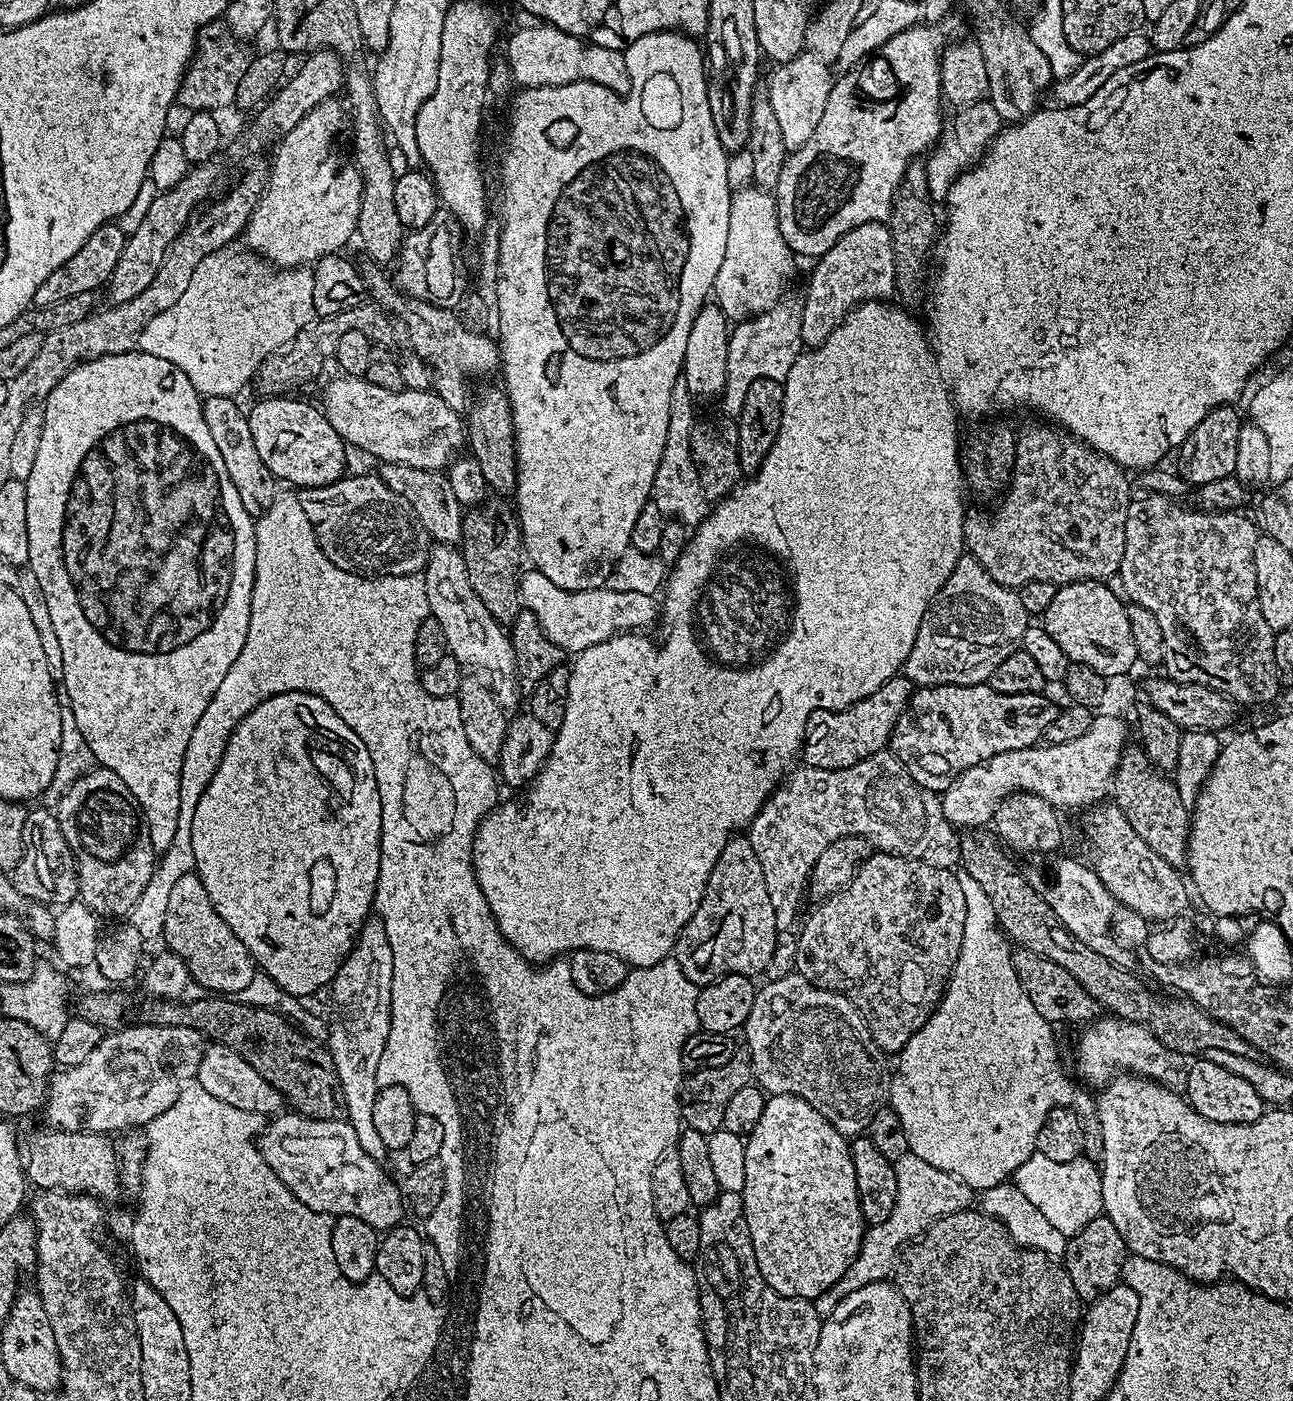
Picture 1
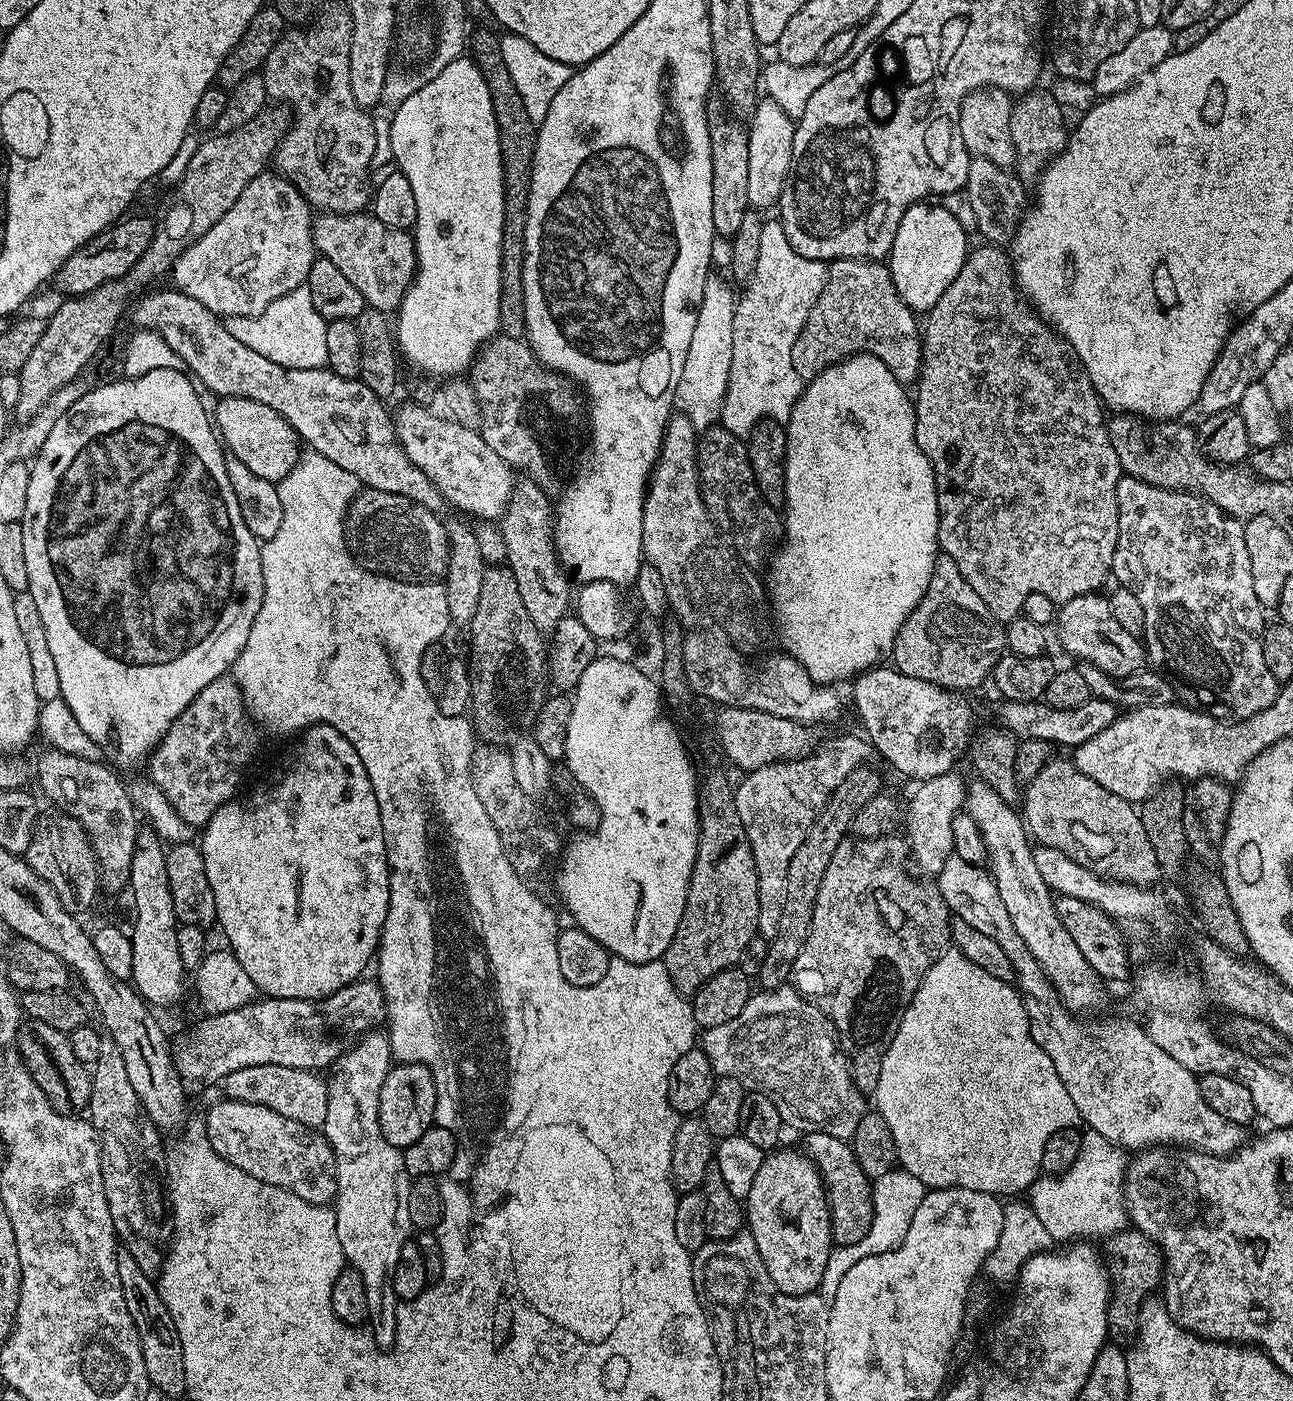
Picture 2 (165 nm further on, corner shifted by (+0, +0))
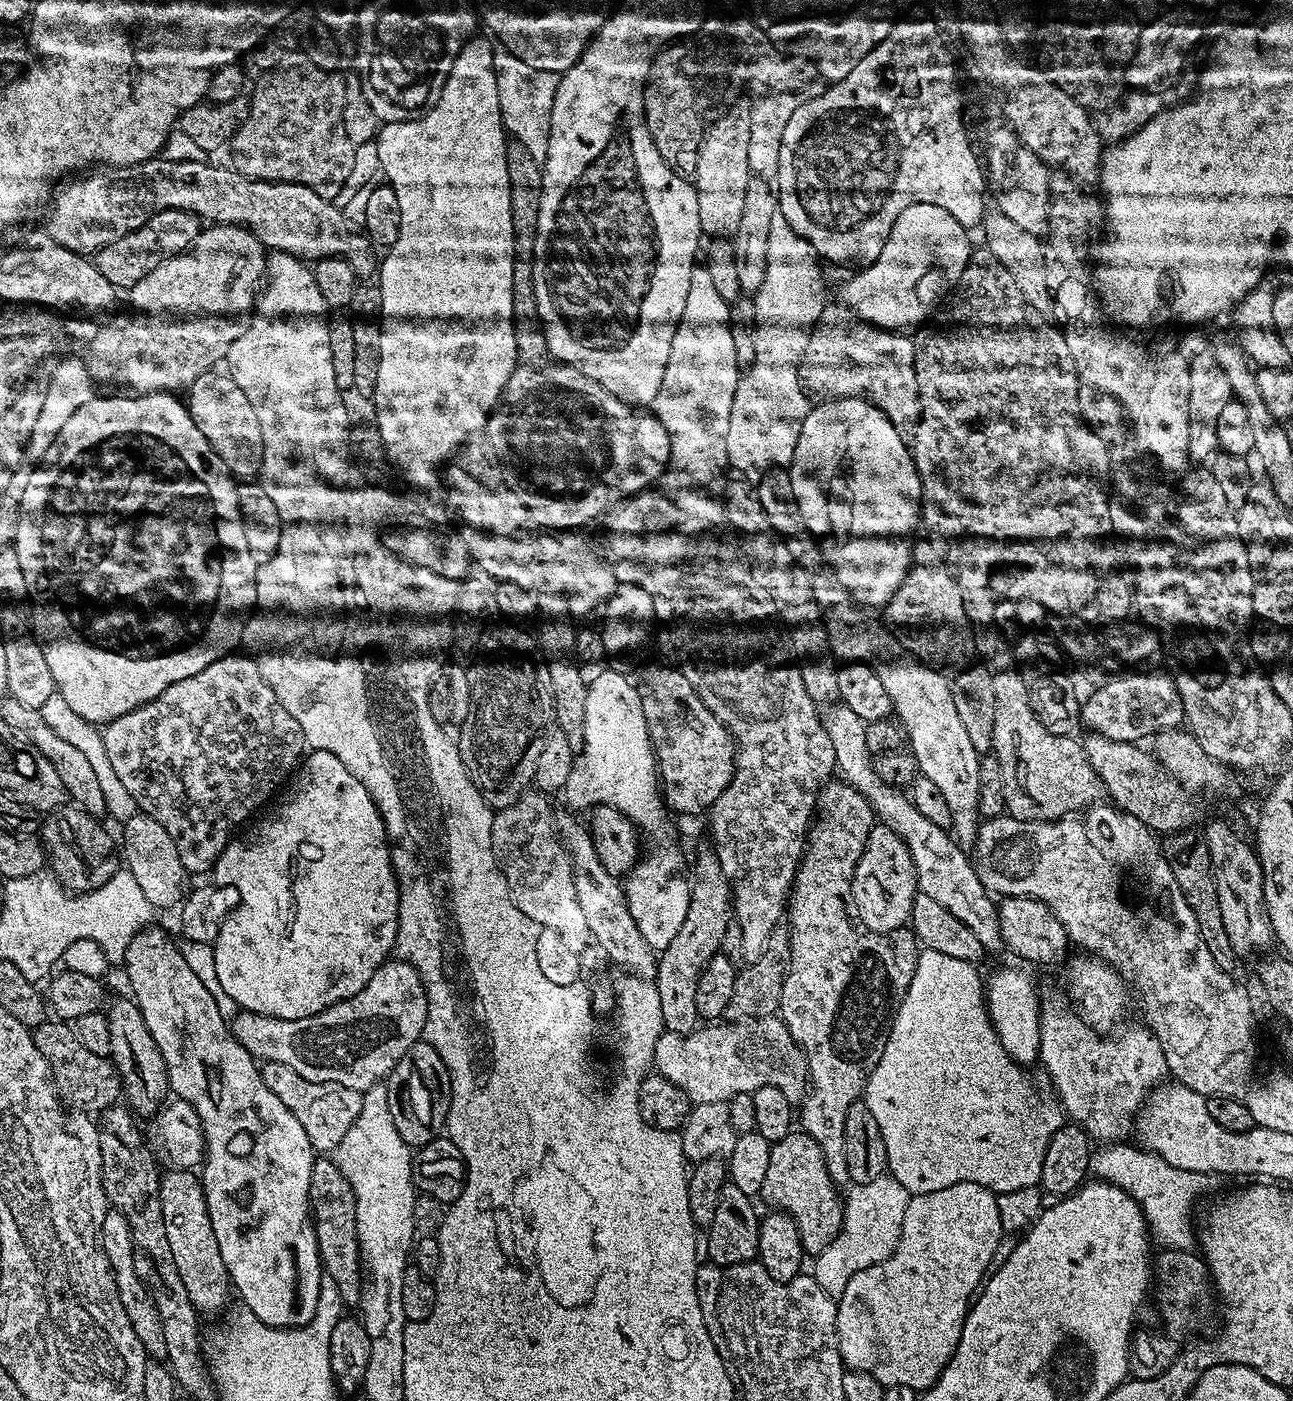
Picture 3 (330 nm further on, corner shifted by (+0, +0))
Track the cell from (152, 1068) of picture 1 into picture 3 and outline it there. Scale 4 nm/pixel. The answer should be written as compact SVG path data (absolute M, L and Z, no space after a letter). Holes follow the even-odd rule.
M389 958L384 961L384 965L382 965L381 968L374 970L374 978L370 978L370 982L366 982L366 986L362 986L362 990L358 990L358 994L354 994L354 998L338 1002L334 1006L330 1006L310 1018L287 1020L286 1018L270 1018L266 1014L254 1014L253 1012L240 1010L237 1011L235 1016L231 1017L230 1027L239 1044L242 1045L257 1062L282 1062L286 1066L290 1066L290 1070L295 1070L296 1073L302 1074L302 1078L310 1078L310 1082L334 1082L342 1086L350 1086L350 1090L358 1090L363 1093L370 1086L387 1081L388 1075L394 1070L394 1066L398 1066L402 1054L406 1054L406 1050L410 1050L410 1046L421 1043L424 1027L426 1026L428 1004L422 1004L422 1008L416 1008L414 1002L416 1002L418 998L422 998L422 1002L428 1002L428 990L426 986L418 986L419 976L414 976L412 972L413 970L410 970L410 964L404 960Z

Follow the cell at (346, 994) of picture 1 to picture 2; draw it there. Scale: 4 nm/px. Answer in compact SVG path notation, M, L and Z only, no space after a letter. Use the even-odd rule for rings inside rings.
M383 1031L367 1032L361 1040L336 1061L331 1069L328 1081L328 1106L326 1122L322 1129L326 1139L336 1155L336 1229L338 1242L342 1242L345 1261L362 1274L362 1286L366 1290L366 1310L368 1311L367 1327L376 1344L391 1349L396 1336L401 1335L400 1316L396 1313L398 1301L394 1294L394 1266L398 1266L398 1254L402 1246L413 1239L414 1229L410 1222L410 1186L413 1177L406 1170L406 1162L401 1149L390 1146L382 1138L378 1122L378 1098L386 1074L394 1067L392 1047Z

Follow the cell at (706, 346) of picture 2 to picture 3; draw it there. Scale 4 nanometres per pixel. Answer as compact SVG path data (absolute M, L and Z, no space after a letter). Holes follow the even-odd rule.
M698 264L690 278L683 316L671 340L662 386L652 403L653 415L670 436L670 466L686 478L687 487L703 487L719 478L729 465L727 431L740 377L730 328L730 307L720 296L709 270Z

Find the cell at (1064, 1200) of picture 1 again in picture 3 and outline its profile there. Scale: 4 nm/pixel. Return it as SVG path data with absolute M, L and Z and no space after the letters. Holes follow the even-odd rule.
M1108 1142L1097 1147L1092 1153L1091 1175L1097 1181L1118 1186L1127 1196L1134 1198L1134 1202L1138 1202L1144 1220L1148 1224L1151 1239L1157 1245L1160 1243L1164 1248L1189 1251L1193 1247L1192 1243L1195 1240L1197 1243L1198 1240L1197 1233L1196 1236L1192 1233L1192 1203L1207 1190L1209 1177L1203 1172L1178 1170L1178 1166L1170 1166L1170 1162L1166 1162L1158 1154L1147 1152L1145 1148L1139 1146L1131 1148L1130 1145L1128 1142Z

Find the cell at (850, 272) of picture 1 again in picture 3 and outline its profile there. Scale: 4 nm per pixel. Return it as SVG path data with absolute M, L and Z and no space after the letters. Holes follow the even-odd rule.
M829 303L825 307L820 316L820 323L812 329L810 338L806 342L806 354L802 354L802 362L798 366L798 378L802 390L809 398L815 398L820 402L847 396L863 396L871 404L878 406L878 410L882 410L890 418L890 422L900 433L911 433L920 420L920 394L914 370L915 339L896 330L868 324L852 309L845 308L843 303L835 303Z

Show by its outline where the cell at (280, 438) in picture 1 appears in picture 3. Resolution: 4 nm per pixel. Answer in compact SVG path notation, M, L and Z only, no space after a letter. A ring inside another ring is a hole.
M220 370L202 374L192 383L186 396L186 403L190 418L194 418L194 426L198 426L198 430L202 430L206 442L210 442L214 454L218 454L218 458L222 458L222 462L233 477L255 477L259 473L264 453L258 414L254 414L254 406L250 406L246 394L242 394L242 390L238 390L232 377Z

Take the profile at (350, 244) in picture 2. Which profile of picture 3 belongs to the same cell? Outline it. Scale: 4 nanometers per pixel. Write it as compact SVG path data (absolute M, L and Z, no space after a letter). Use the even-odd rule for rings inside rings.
M163 158L143 160L141 164L131 164L125 168L115 166L96 166L77 180L69 179L69 184L61 183L55 189L50 200L48 225L46 231L54 242L66 246L66 250L74 250L81 254L95 254L100 249L110 246L118 238L138 230L154 214L169 208L170 210L186 210L200 217L201 221L213 224L236 224L239 228L250 230L260 239L265 249L272 252L285 252L297 256L305 262L325 260L328 256L340 256L356 271L357 277L368 278L377 271L378 256L374 245L363 231L352 232L348 220L335 207L333 201L322 198L322 194L314 194L306 186L297 184L275 184L269 180L255 180L244 176L231 166L219 168L216 164L208 164L204 160L198 162L174 162Z

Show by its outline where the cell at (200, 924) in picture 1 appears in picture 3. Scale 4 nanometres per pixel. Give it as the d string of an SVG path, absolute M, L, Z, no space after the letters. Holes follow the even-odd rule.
M137 811L129 820L123 821L122 828L122 860L126 871L134 874L134 882L138 882L142 894L146 894L146 902L156 910L175 909L186 895L190 873L182 866L182 858L178 858L178 846L174 846L174 838L170 838L159 822L154 822L154 818L142 811Z

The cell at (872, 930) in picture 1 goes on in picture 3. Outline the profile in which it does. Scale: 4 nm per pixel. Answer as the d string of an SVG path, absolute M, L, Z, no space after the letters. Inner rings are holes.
M840 778L829 780L820 790L818 815L809 827L804 855L800 857L800 866L796 869L796 883L792 886L786 907L790 966L782 986L778 1015L790 1030L796 1045L804 1052L810 1081L810 1095L798 1108L798 1124L807 1136L822 1146L826 1170L830 1170L830 1178L838 1186L849 1183L844 1137L846 1114L850 1114L850 1106L854 1106L854 1102L863 1097L868 1076L874 1066L878 1066L882 1050L886 1050L892 1020L910 986L910 978L914 978L918 955L918 941L911 930L897 930L887 934L869 932L857 926L854 920L852 925L852 920L848 917L852 879L868 836L877 823L870 802L866 802L857 788L845 784Z

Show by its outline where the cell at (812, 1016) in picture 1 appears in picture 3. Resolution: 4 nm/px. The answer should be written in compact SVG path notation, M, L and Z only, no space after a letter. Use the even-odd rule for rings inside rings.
M779 1015L763 1016L761 1020L712 1022L697 1027L688 1036L664 1032L655 1046L653 1065L657 1073L680 1087L689 1101L695 1105L702 1102L728 1103L739 1092L754 1093L762 1086L774 1086L782 1090L782 1094L786 1094L788 1100L796 1102L810 1088L808 1064L804 1061L804 1052L796 1045L790 1030L784 1025Z

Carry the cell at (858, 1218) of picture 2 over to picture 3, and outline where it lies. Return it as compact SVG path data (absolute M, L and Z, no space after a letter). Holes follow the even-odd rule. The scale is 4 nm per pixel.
M793 1130L786 1138L773 1143L770 1150L770 1166L766 1169L766 1179L762 1182L760 1196L769 1204L769 1209L787 1212L792 1217L798 1226L798 1238L809 1257L820 1256L822 1250L826 1250L826 1246L830 1246L830 1242L834 1242L834 1238L838 1238L842 1230L844 1201L841 1189L830 1178L830 1170L826 1170L822 1146L818 1146L818 1142L814 1142L814 1138L807 1136L803 1130Z

